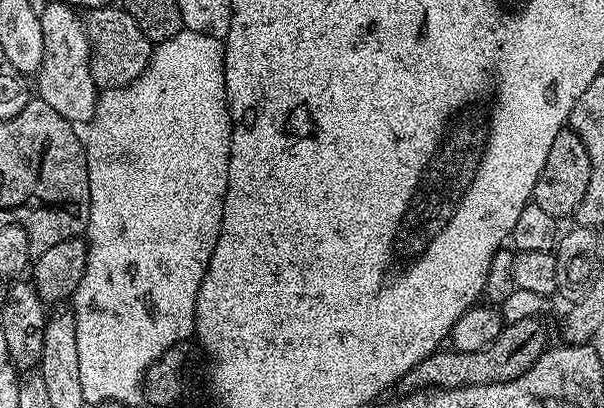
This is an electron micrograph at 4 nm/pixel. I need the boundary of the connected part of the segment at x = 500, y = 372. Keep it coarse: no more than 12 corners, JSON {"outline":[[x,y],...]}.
{"outline":[[540,317],[503,326],[482,350],[437,351],[408,391],[518,379],[549,348]]}

